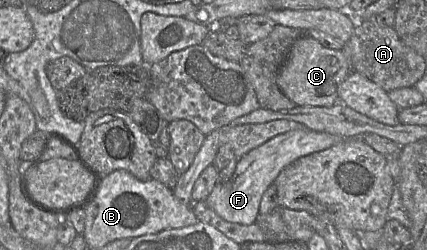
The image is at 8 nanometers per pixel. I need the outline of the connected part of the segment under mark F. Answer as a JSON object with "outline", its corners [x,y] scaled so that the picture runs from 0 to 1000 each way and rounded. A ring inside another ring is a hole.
{"outline":[[[726,516],[684,520],[649,540],[560,632],[546,704],[534,724],[511,724],[478,808],[534,888],[588,900],[600,888],[607,856],[614,780],[642,736],[667,668],[705,628],[763,600],[801,560],[794,544]]]}

